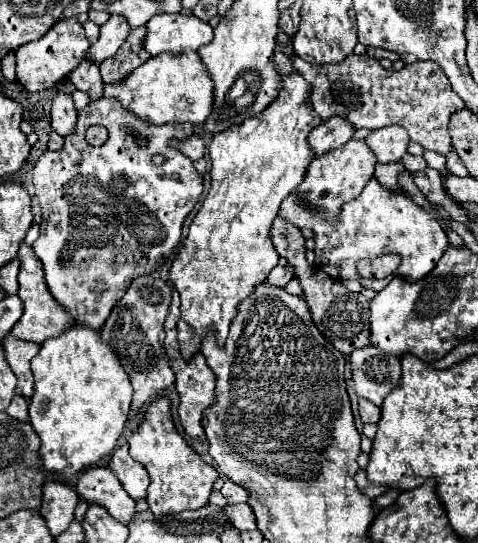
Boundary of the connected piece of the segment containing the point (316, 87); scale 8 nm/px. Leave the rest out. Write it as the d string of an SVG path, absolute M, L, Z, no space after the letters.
M292 55L292 67L310 85L310 103L322 121L342 117L356 129L380 129L400 125L408 131L410 141L420 143L424 149L436 151L444 157L450 153L448 119L454 111L462 109L462 99L452 91L444 71L434 61L418 61L404 65L402 71L384 69L378 59L368 55L350 55L338 65L310 65L298 55Z

